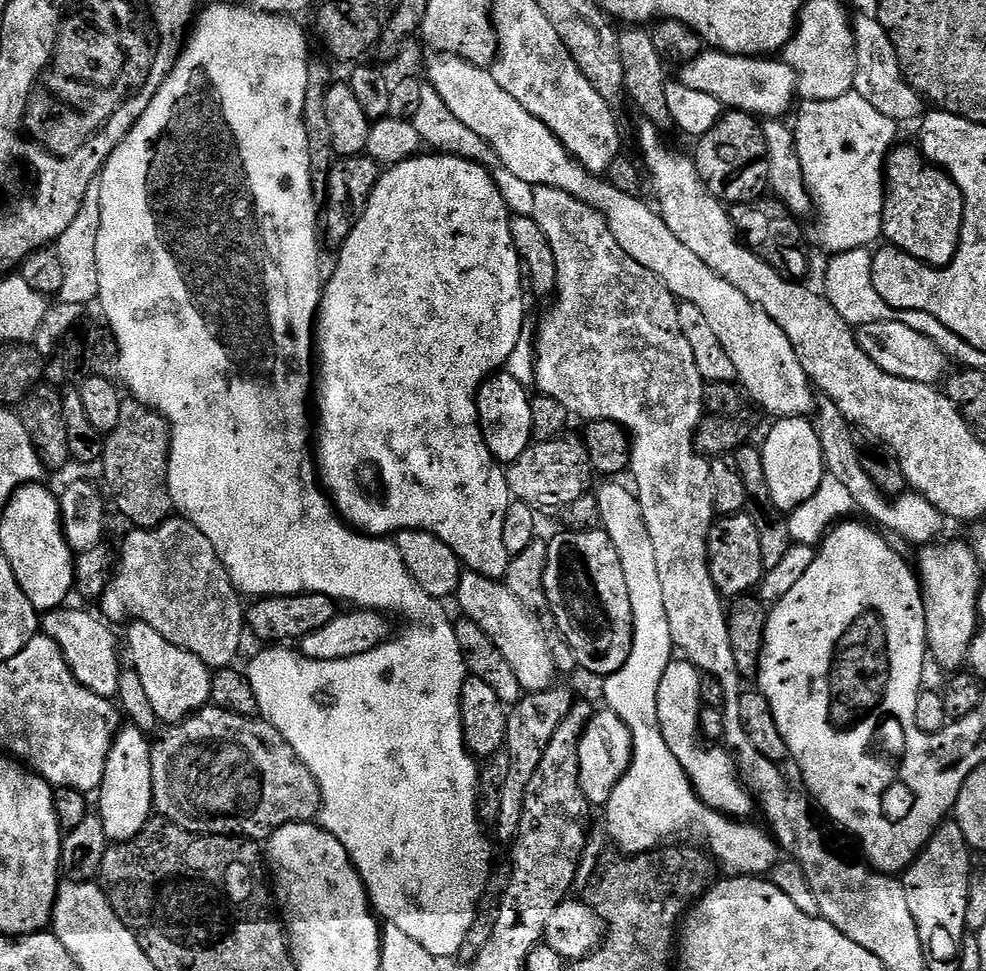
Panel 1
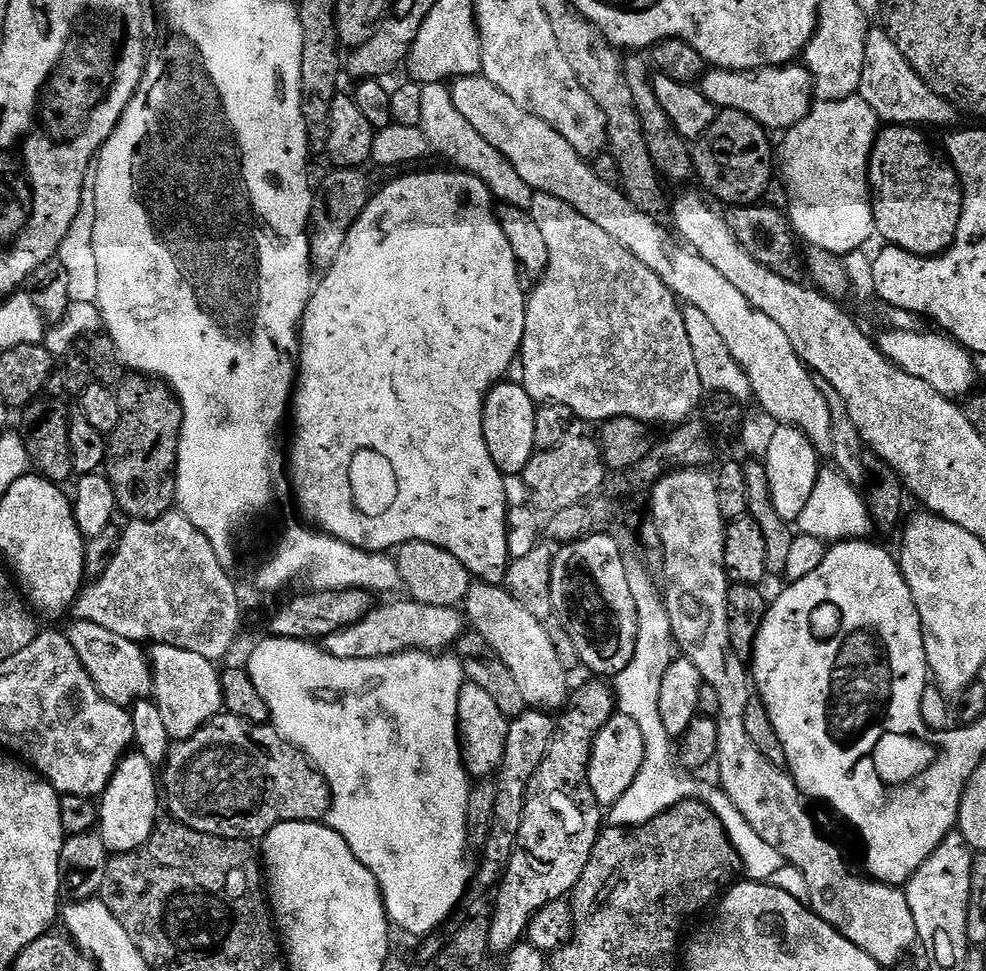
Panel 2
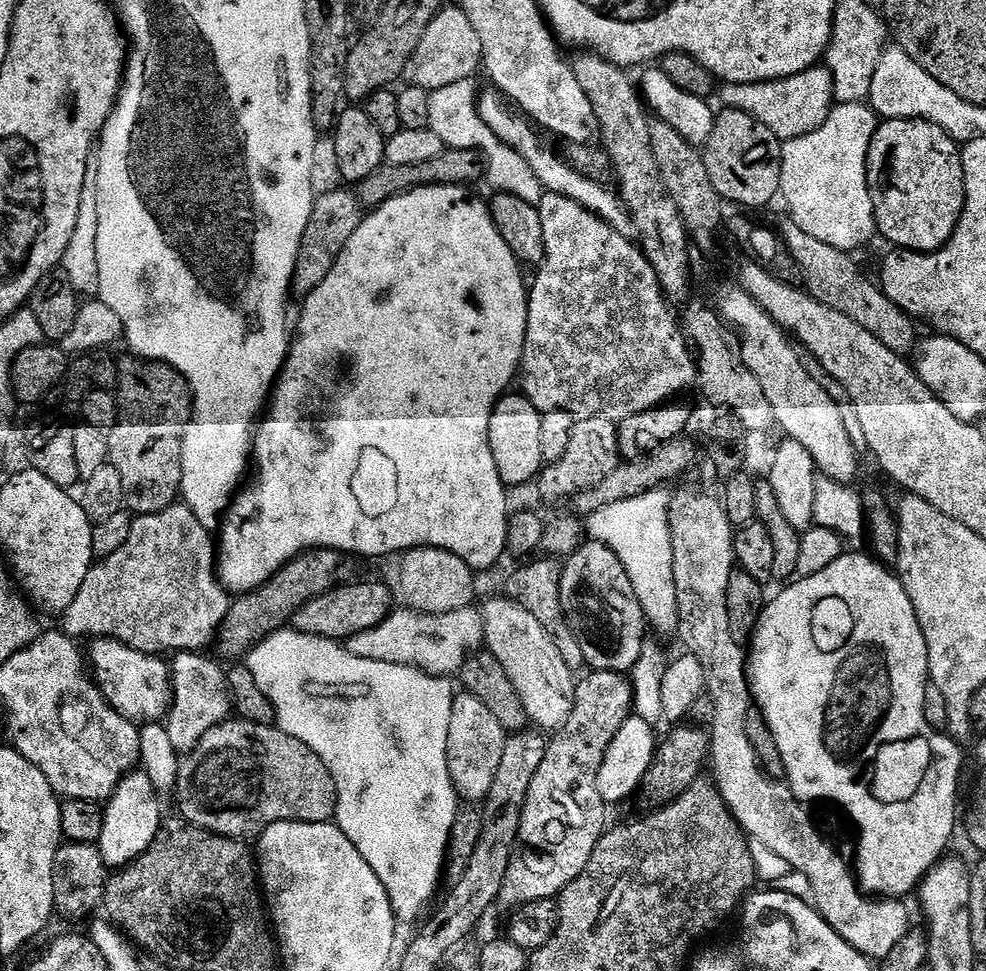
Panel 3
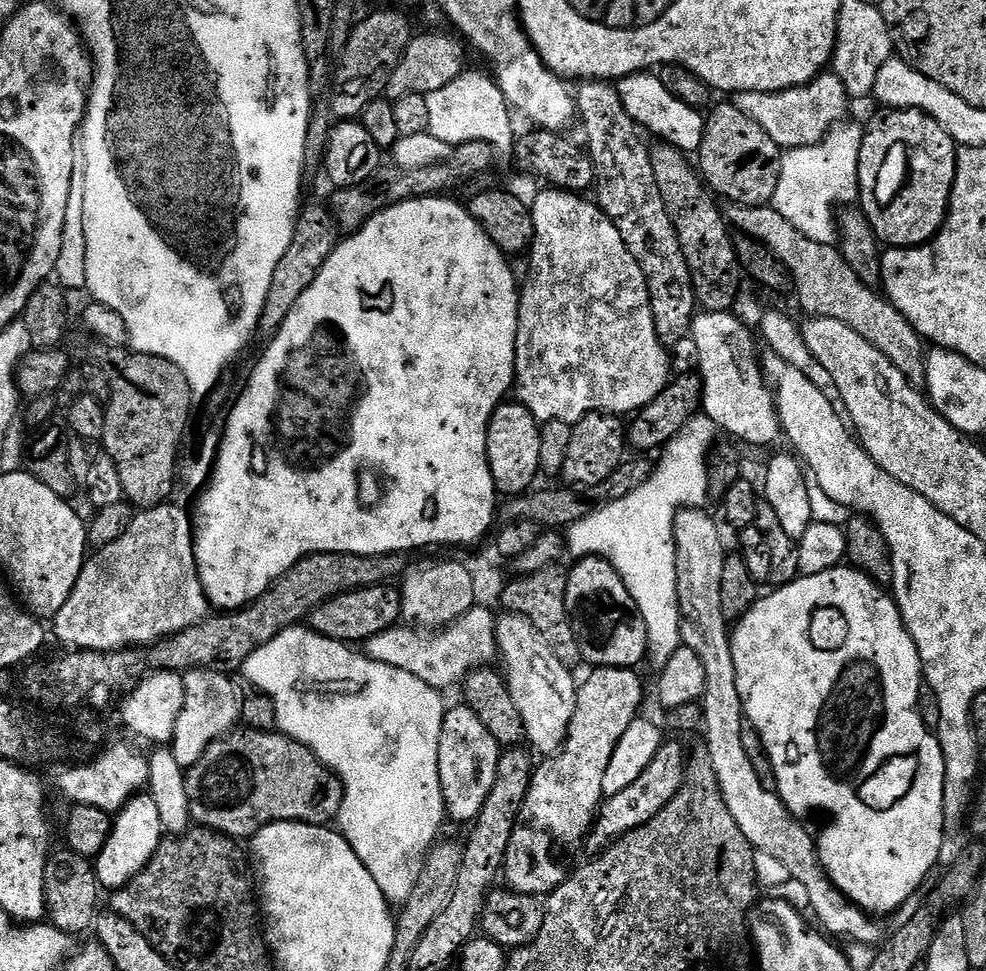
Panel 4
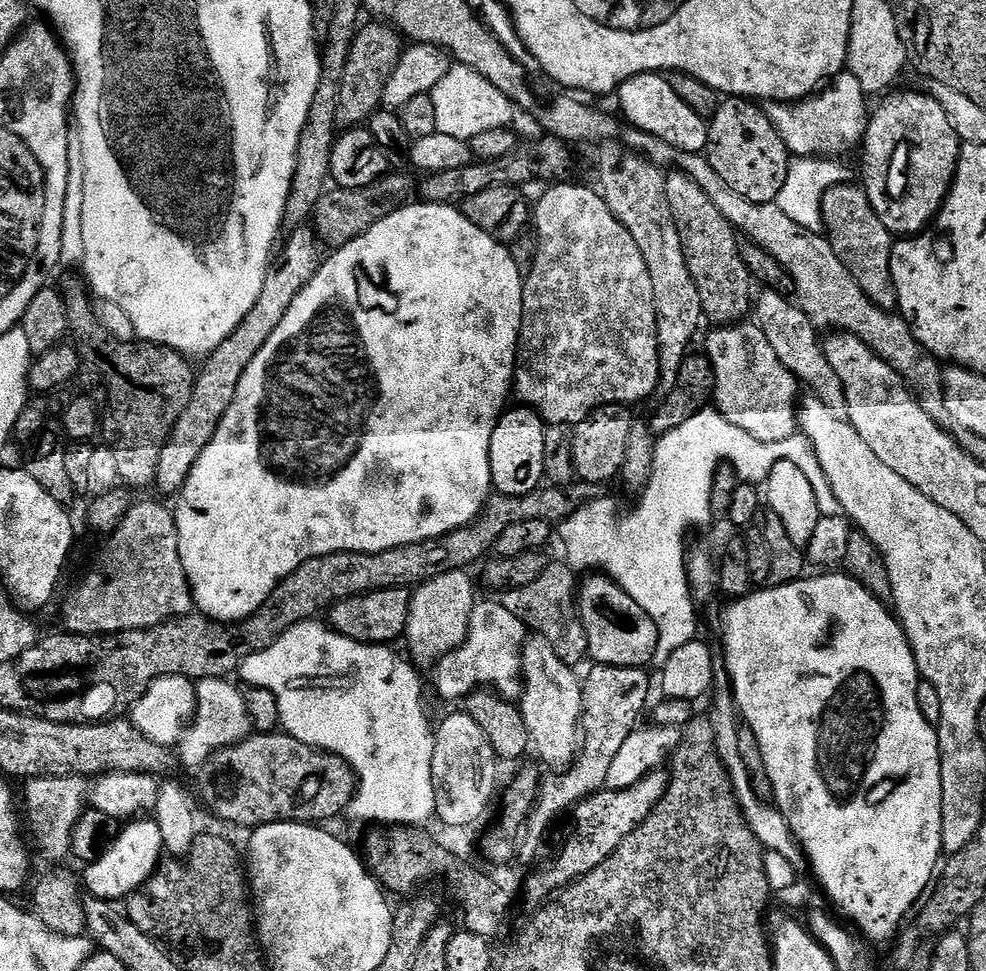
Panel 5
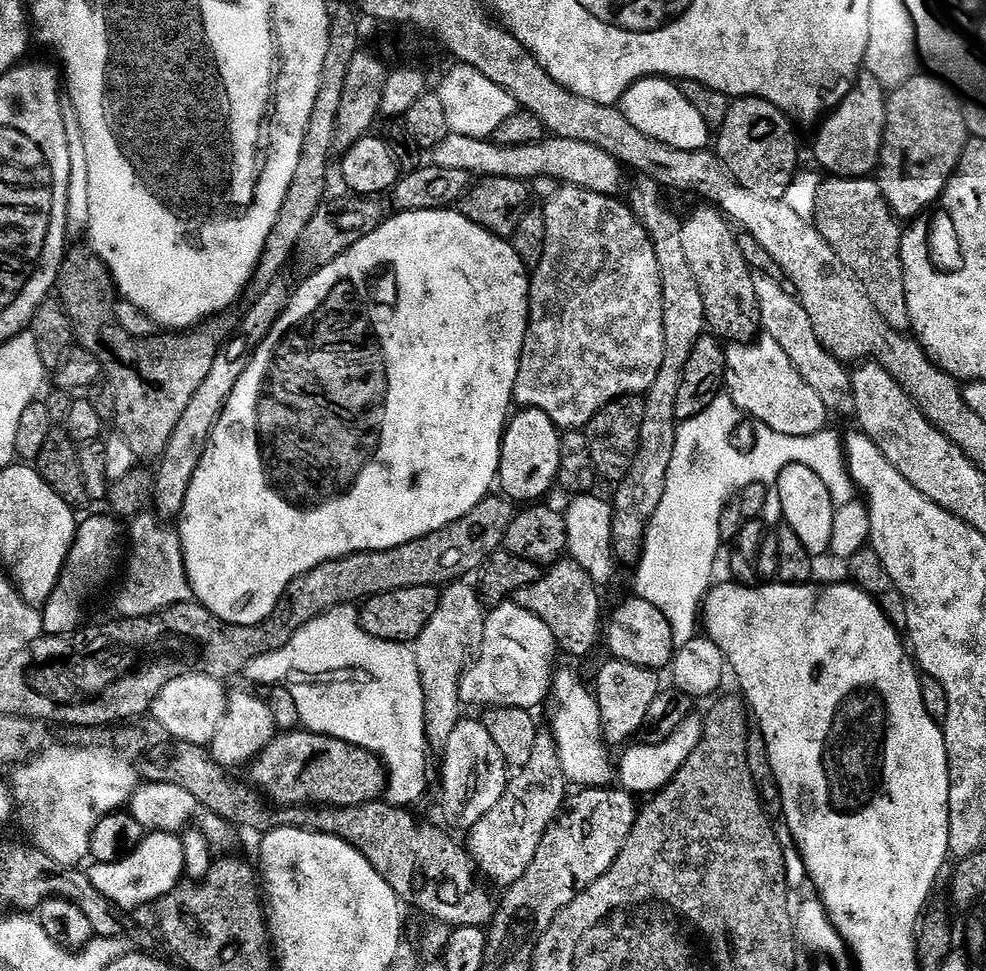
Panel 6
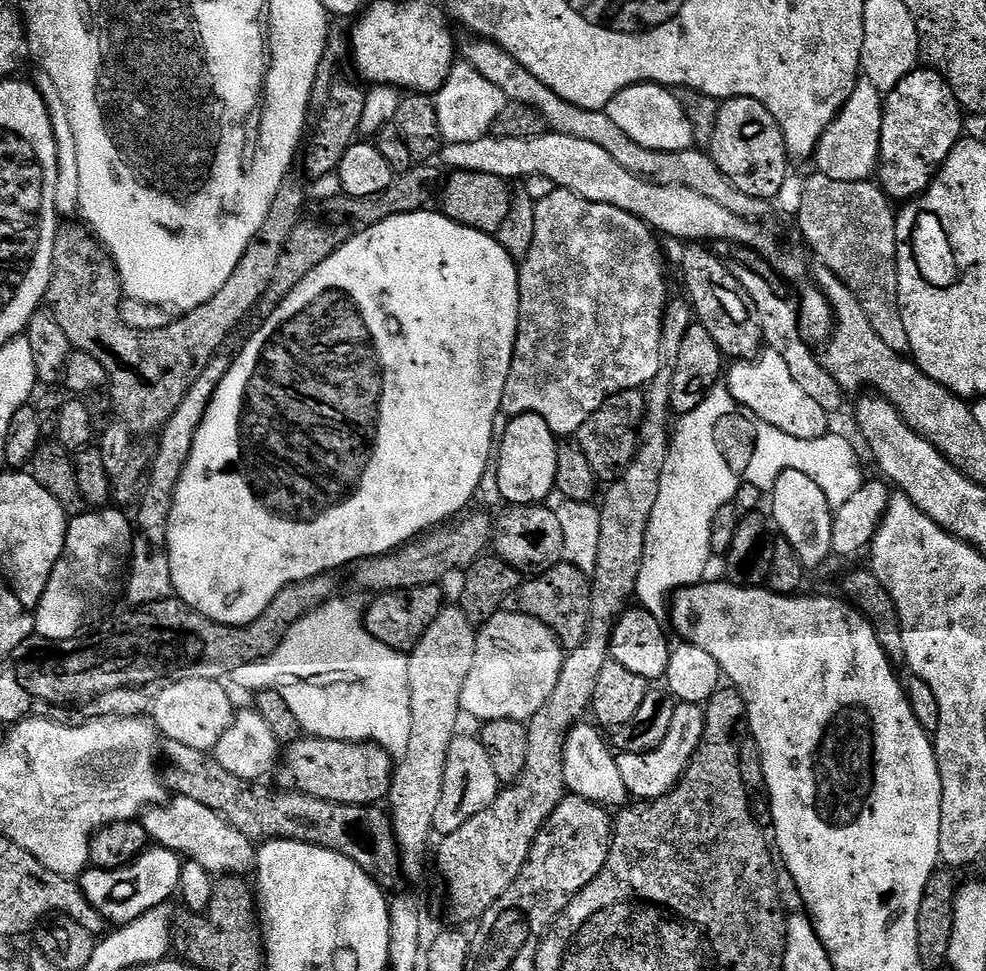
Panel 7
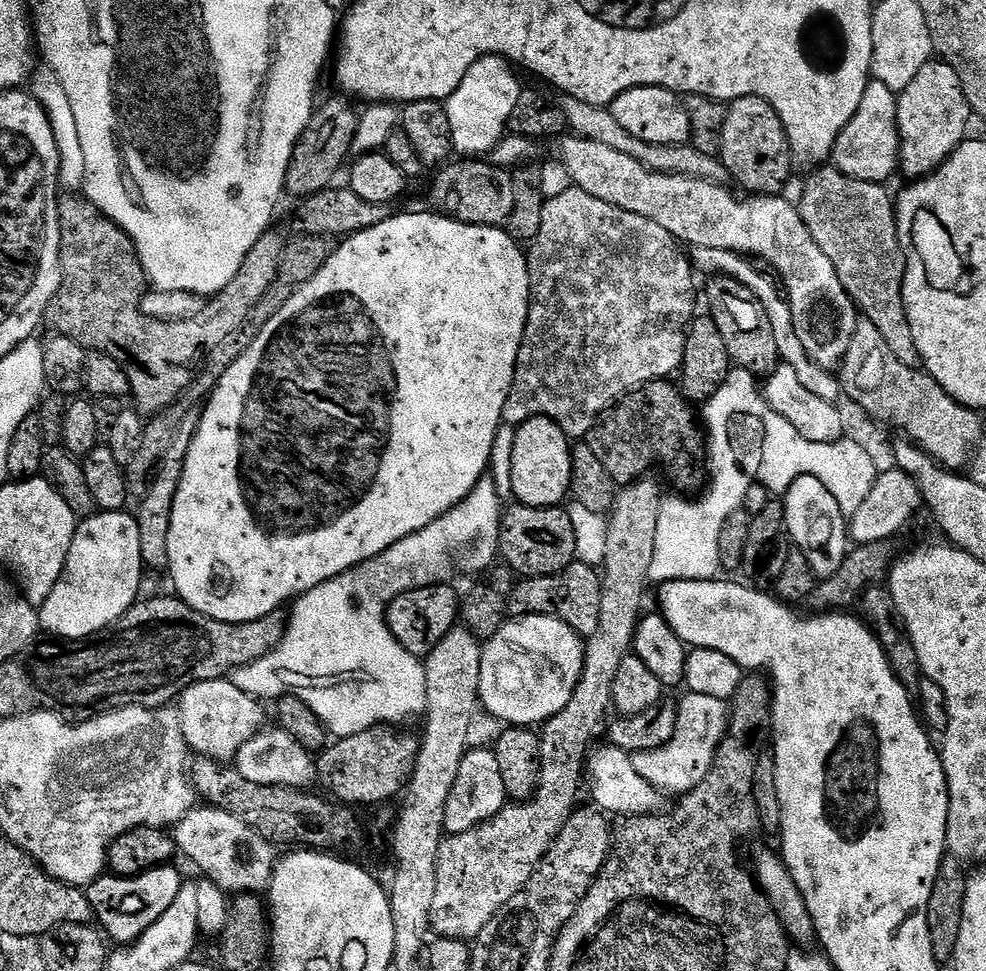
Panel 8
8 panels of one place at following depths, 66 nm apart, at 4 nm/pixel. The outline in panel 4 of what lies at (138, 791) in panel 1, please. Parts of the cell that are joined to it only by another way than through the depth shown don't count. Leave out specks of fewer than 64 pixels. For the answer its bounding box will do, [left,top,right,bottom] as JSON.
[94,794,166,890]

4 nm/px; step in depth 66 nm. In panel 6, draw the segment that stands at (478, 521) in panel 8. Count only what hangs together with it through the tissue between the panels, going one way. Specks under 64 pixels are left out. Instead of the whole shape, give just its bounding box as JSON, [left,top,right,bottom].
[242,606,430,806]

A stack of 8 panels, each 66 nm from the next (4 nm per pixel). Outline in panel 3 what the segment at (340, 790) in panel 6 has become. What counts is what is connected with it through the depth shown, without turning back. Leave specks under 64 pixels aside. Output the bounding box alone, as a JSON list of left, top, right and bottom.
[174,718,336,840]

